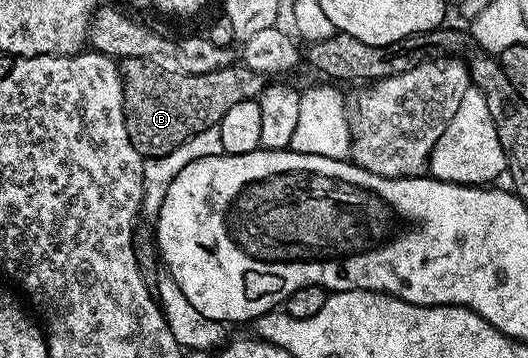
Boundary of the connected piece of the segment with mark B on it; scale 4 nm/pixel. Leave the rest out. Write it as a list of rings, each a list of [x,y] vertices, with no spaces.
[[[129,58],[119,64],[119,73],[123,76],[125,130],[144,158],[169,154],[206,128],[218,126],[237,102],[256,99],[265,87],[264,77],[246,66],[182,76],[180,72],[161,72],[141,58]]]

